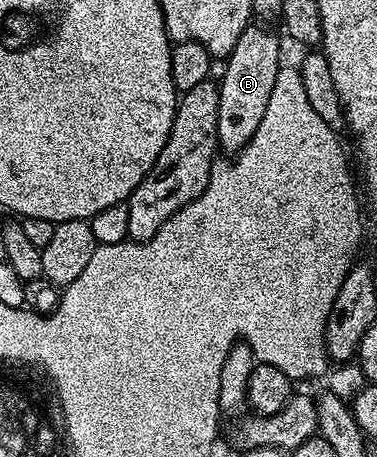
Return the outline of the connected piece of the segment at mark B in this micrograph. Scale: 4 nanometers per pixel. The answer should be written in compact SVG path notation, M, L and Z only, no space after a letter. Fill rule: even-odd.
M251 23L247 25L244 32L236 39L236 47L232 47L229 57L225 58L224 65L226 65L226 70L222 73L222 81L217 82L218 94L220 95L220 111L216 115L216 135L218 136L218 148L223 154L234 155L237 154L238 150L243 149L244 146L250 142L252 135L256 135L256 127L260 127L260 119L264 119L264 111L268 111L268 99L272 99L272 87L276 83L276 75L280 68L280 62L282 53L278 50L278 37L270 29L265 29L265 24L262 23Z

